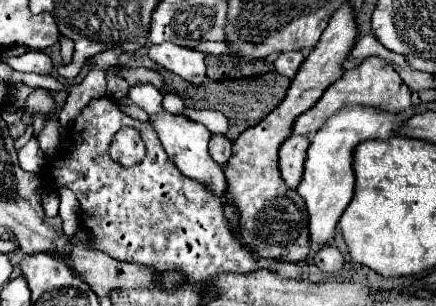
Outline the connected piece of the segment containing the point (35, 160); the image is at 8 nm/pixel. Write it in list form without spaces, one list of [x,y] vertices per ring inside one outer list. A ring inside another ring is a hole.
[[[30,139],[20,151],[18,151],[18,161],[22,165],[24,171],[30,171],[30,173],[38,173],[38,169],[44,167],[44,153],[40,151],[38,147],[38,141],[36,139]]]

